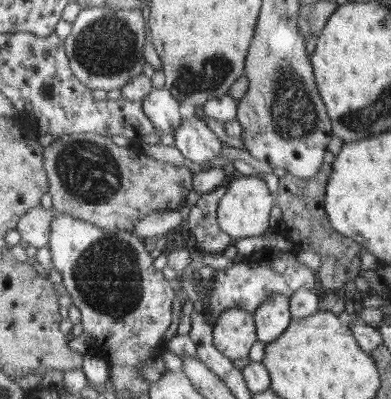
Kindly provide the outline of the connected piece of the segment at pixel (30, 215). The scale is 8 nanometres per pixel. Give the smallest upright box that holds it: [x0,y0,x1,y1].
[17,206,57,248]

